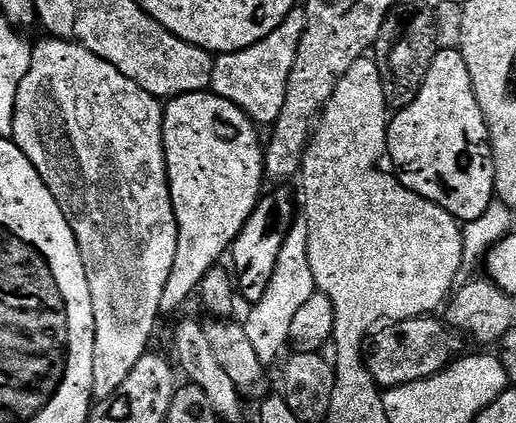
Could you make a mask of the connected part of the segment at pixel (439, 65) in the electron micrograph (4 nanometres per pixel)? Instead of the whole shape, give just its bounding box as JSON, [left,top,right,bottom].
[386,48,496,223]

